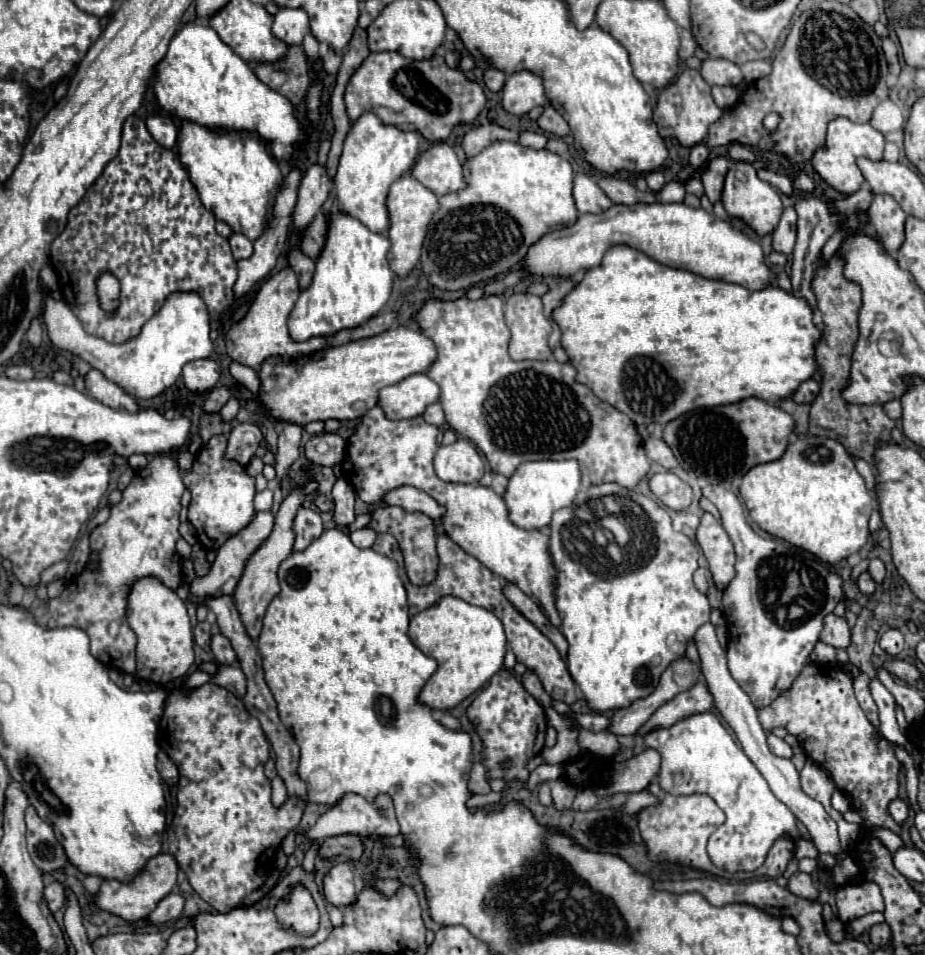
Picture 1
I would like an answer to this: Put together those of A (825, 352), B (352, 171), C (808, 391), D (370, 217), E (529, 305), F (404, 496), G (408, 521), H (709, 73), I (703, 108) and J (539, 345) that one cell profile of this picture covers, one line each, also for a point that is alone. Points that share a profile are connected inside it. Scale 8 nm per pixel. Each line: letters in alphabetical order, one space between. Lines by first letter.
A
B D
C
E J
F
G
H
I

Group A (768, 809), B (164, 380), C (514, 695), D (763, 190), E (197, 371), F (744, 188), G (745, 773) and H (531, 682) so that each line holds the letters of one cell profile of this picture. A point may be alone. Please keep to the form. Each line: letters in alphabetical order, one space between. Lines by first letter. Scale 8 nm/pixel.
A G
B
C
D F
E
H

